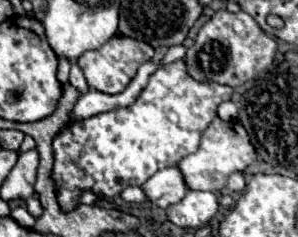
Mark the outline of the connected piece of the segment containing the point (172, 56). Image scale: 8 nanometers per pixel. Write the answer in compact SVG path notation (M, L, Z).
M183 45L170 47L164 58L161 60L160 65L164 66L165 64L179 60L185 56L186 52L187 48L185 48Z

